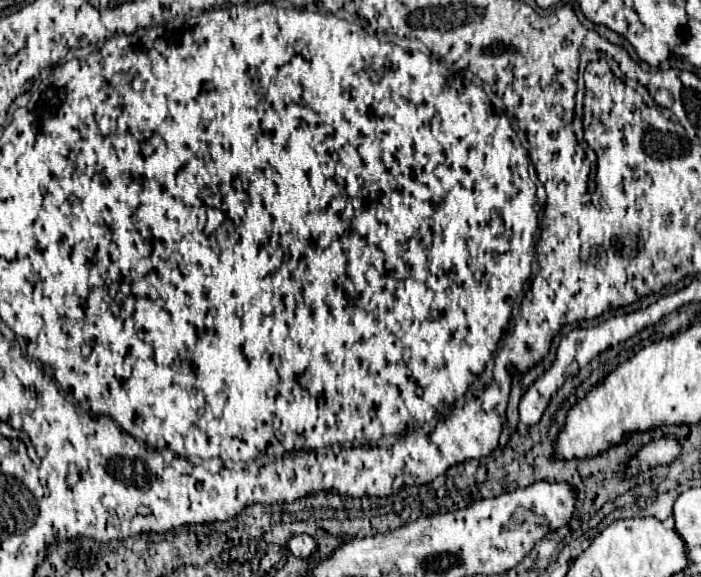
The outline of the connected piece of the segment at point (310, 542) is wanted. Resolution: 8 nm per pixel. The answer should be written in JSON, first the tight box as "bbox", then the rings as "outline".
{"bbox":[288,535,316,559],"outline":[[[294,535],[288,543],[288,549],[298,557],[298,559],[310,559],[312,553],[316,551],[316,541],[310,535]]]}

